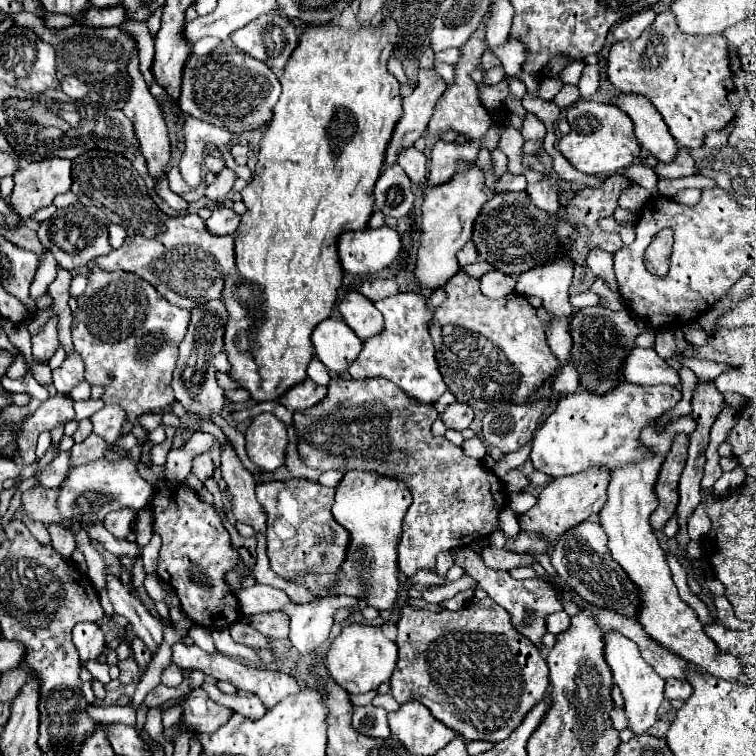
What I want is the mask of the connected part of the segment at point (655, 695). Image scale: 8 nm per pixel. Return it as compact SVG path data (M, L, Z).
M616 631L604 633L604 641L606 641L606 647L604 647L606 661L608 661L610 669L612 669L614 683L622 691L628 729L634 735L644 735L648 731L648 727L652 727L658 721L656 711L658 711L658 707L660 707L660 703L664 699L664 693L662 693L664 691L664 679L660 675L656 675L656 671L642 659L642 655L638 651L638 645L634 641L626 639L624 635L620 635Z

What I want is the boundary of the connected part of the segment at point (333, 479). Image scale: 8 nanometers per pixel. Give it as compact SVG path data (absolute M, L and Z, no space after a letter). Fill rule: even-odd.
M326 471L326 473L322 473L318 477L318 483L324 485L324 487L336 487L340 483L340 477L342 475L344 475L342 471Z

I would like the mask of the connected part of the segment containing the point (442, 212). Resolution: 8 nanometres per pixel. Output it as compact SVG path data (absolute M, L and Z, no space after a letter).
M470 165L464 173L456 173L448 183L430 187L422 203L422 241L418 247L416 277L422 289L440 289L458 271L456 253L470 241L472 227L482 205L492 197L492 191L482 185L484 173L478 165Z

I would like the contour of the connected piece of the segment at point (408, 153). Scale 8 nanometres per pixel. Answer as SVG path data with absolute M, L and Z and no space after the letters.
M416 147L402 149L396 159L396 165L400 165L406 171L406 175L412 179L412 183L422 185L426 181L426 155L422 151L418 151Z

